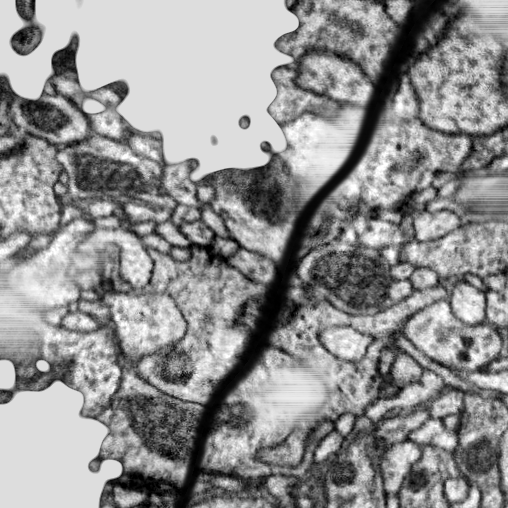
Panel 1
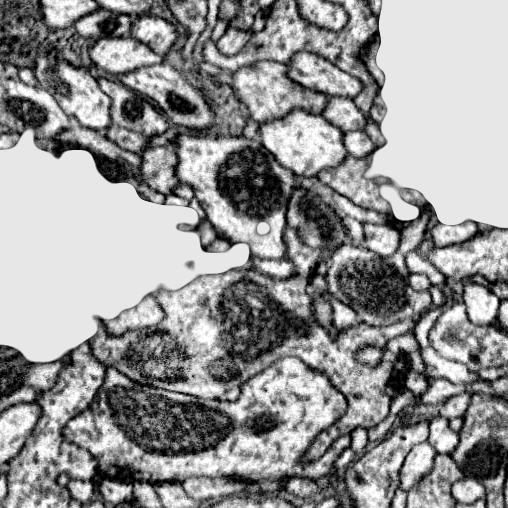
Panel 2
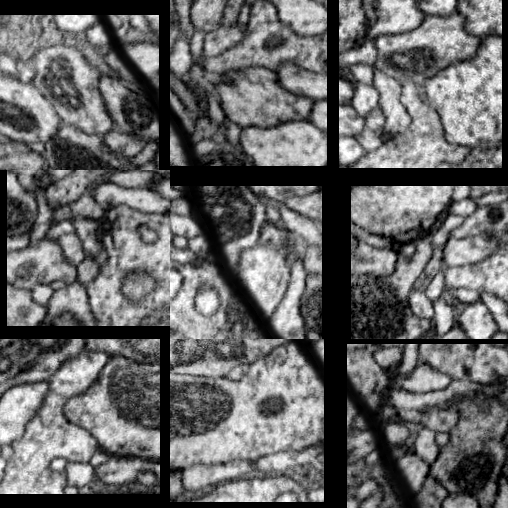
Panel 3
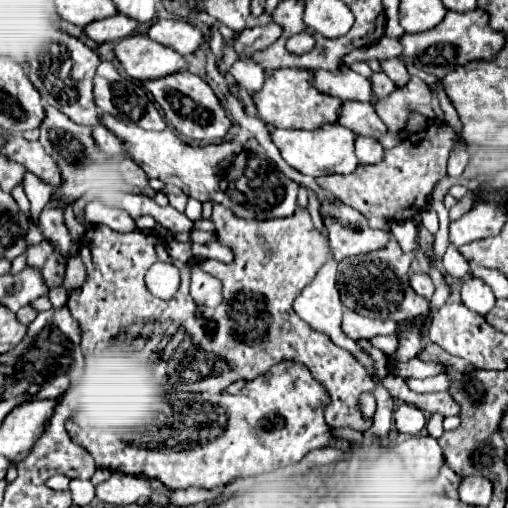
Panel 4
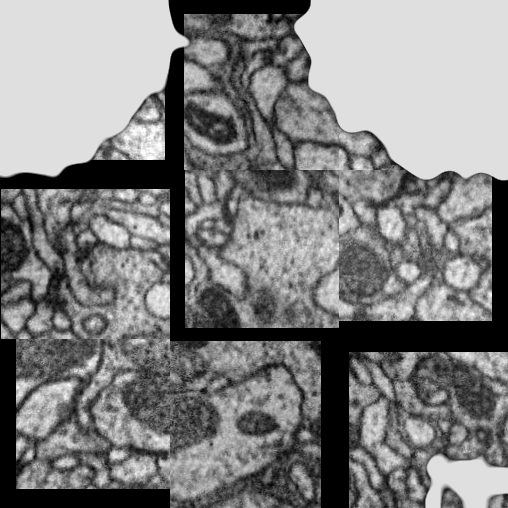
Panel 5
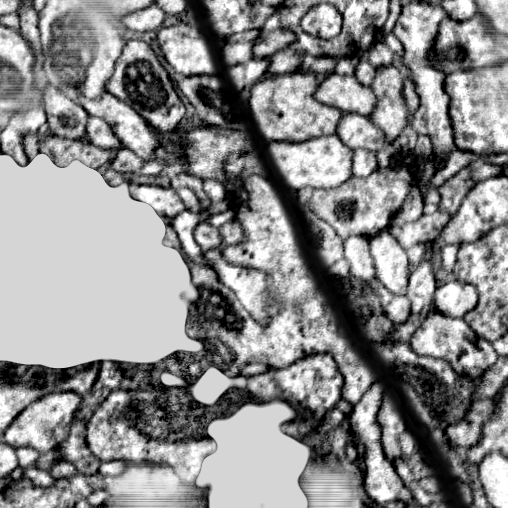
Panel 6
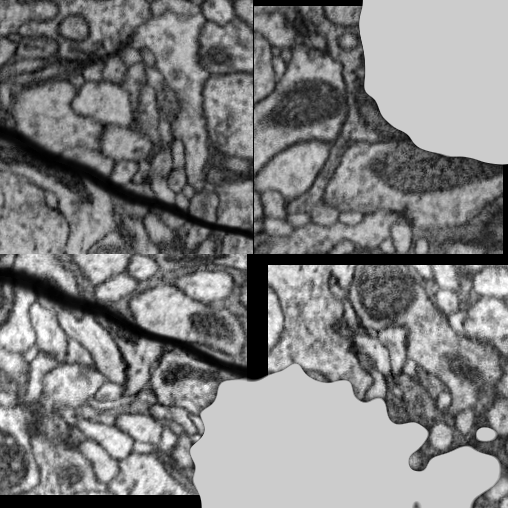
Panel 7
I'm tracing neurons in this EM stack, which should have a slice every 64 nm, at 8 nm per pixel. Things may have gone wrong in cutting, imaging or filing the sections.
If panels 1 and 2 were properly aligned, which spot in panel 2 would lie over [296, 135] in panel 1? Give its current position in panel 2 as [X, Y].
[283, 128]

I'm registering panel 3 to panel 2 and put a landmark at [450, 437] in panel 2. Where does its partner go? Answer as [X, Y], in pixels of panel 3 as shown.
[438, 453]

